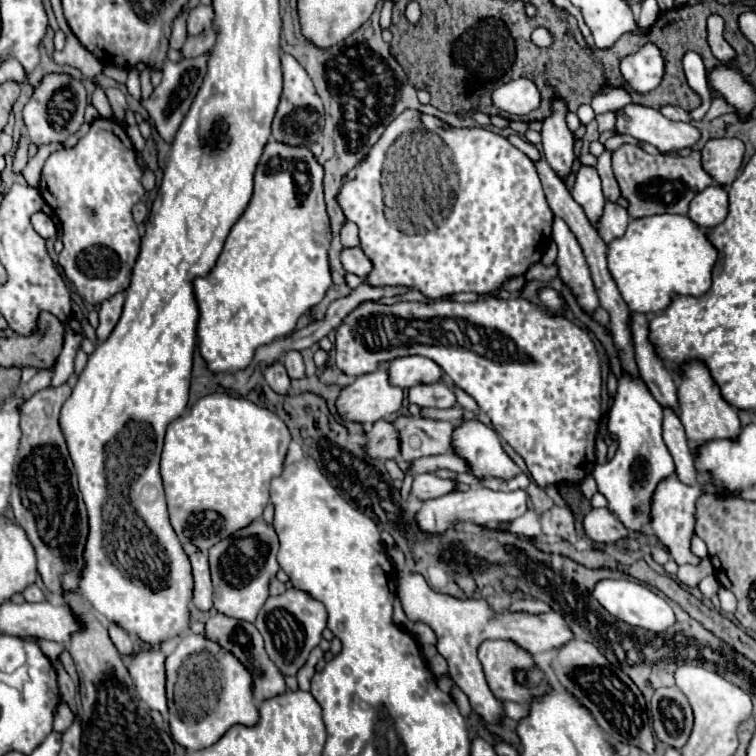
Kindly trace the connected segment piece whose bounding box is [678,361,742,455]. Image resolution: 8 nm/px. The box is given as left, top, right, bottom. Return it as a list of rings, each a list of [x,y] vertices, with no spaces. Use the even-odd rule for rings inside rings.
[[[692,361],[682,365],[682,379],[680,379],[680,387],[678,387],[678,399],[680,399],[680,421],[686,429],[686,437],[690,443],[690,449],[694,449],[694,455],[698,453],[698,449],[710,441],[716,439],[738,439],[740,435],[740,419],[738,413],[732,405],[728,405],[722,395],[718,385],[712,381],[706,365],[702,365],[700,361]]]

